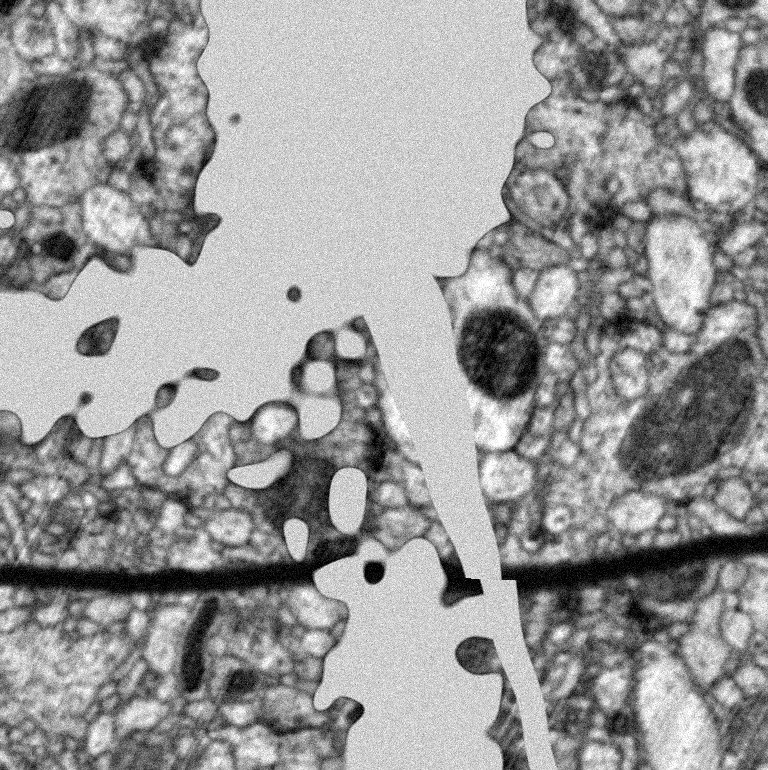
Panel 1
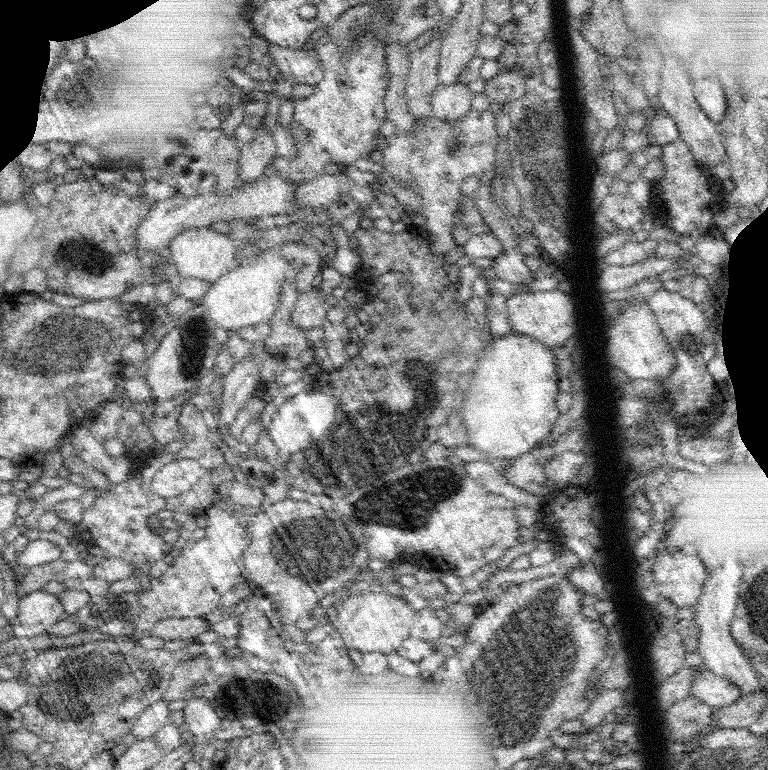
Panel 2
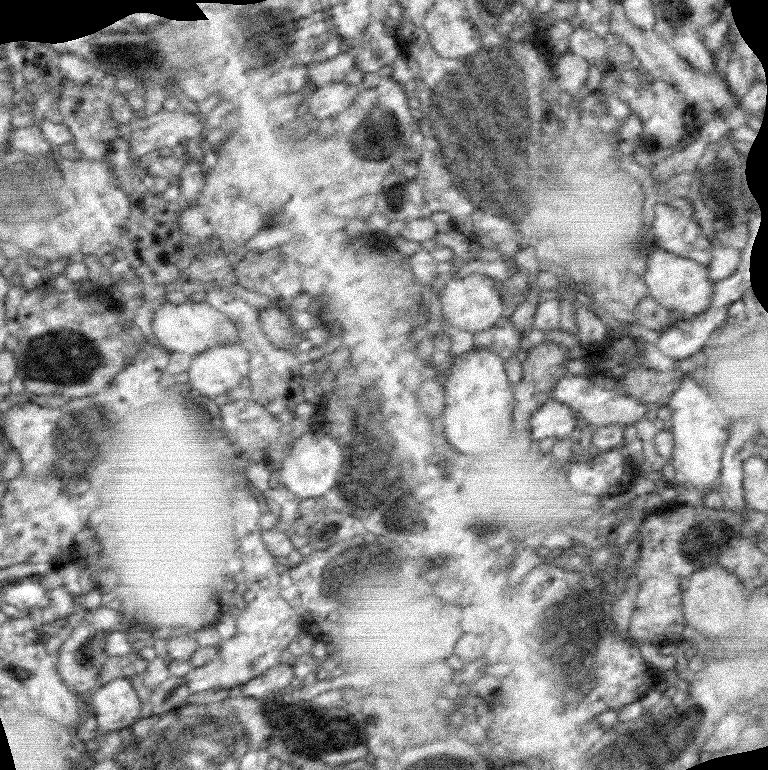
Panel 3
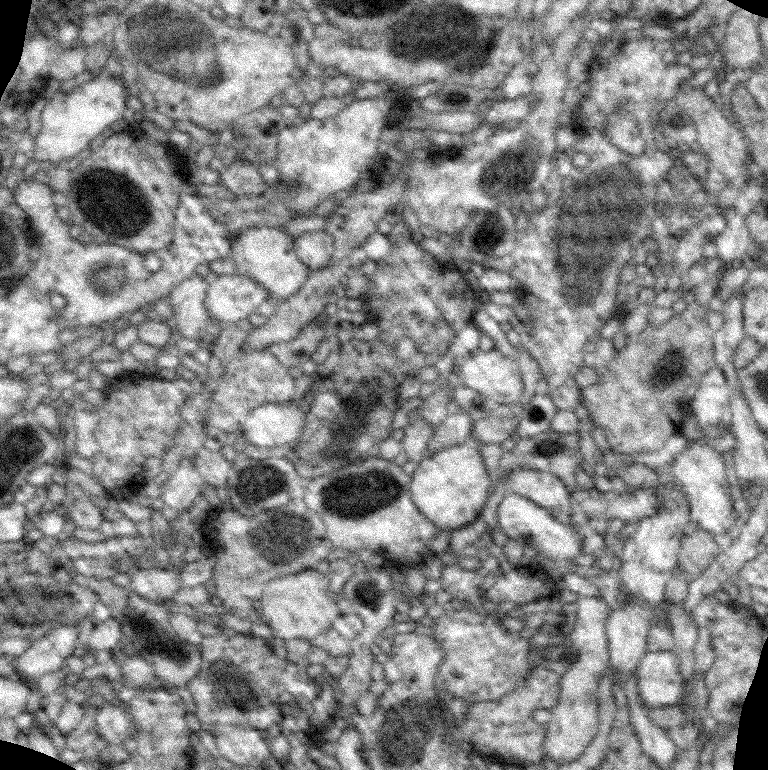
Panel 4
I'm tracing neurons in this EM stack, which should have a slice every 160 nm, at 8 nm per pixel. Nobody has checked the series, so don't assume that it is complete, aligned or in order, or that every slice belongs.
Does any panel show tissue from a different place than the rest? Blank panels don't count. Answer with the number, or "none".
none

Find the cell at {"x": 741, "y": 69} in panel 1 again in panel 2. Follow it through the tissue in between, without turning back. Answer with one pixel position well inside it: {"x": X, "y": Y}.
{"x": 709, "y": 95}

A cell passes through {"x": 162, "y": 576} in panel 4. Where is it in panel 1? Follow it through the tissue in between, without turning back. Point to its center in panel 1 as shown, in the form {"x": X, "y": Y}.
{"x": 110, "y": 610}

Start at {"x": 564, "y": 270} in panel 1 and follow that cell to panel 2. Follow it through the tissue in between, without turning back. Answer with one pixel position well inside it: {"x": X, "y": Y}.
{"x": 549, "y": 318}

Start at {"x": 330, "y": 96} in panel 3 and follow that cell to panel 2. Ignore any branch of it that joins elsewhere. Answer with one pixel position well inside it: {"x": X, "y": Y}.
{"x": 451, "y": 101}

